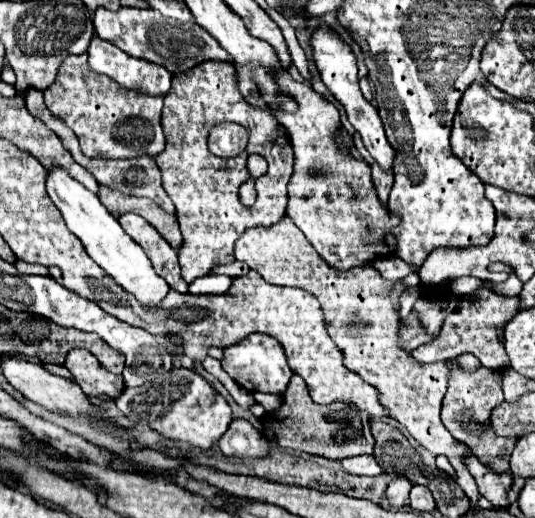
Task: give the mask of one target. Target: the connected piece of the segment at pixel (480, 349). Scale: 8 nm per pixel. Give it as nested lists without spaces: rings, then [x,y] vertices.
[[[478,289],[474,291],[474,295],[462,299],[460,311],[454,311],[444,319],[438,339],[434,339],[430,345],[422,345],[422,349],[416,349],[412,355],[422,363],[434,363],[470,353],[478,357],[484,367],[506,371],[510,363],[504,347],[498,343],[498,327],[506,323],[516,313],[516,309],[518,309],[518,297],[502,297],[490,289]]]

